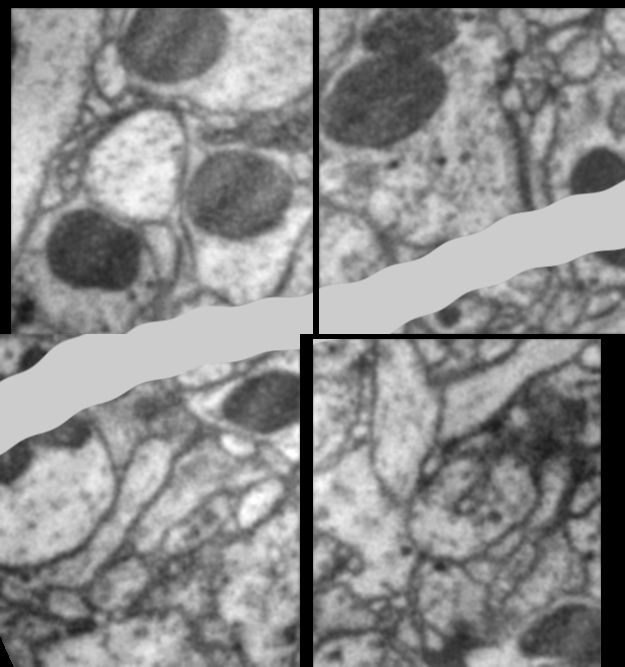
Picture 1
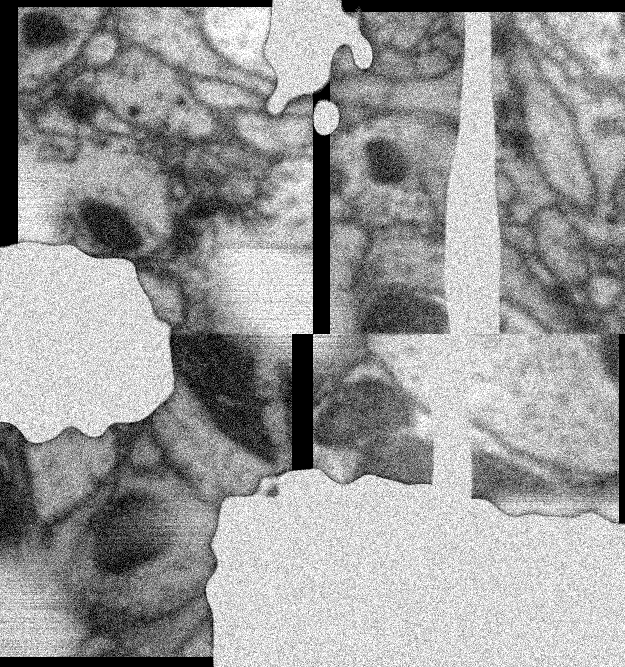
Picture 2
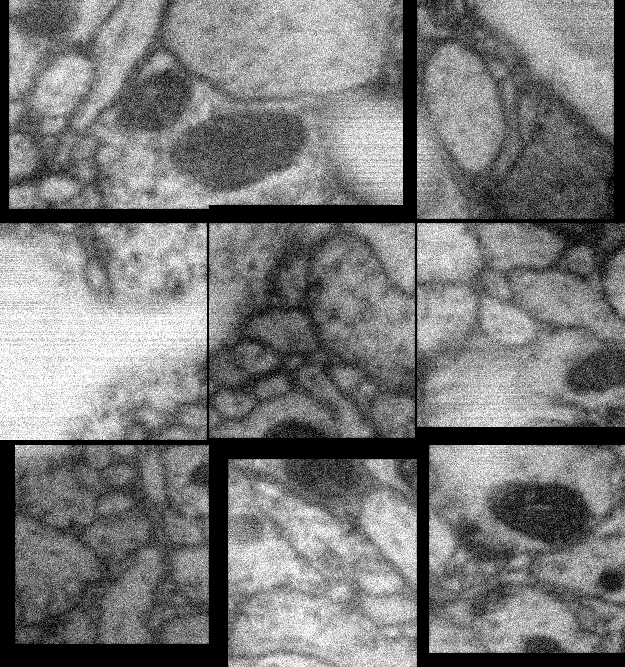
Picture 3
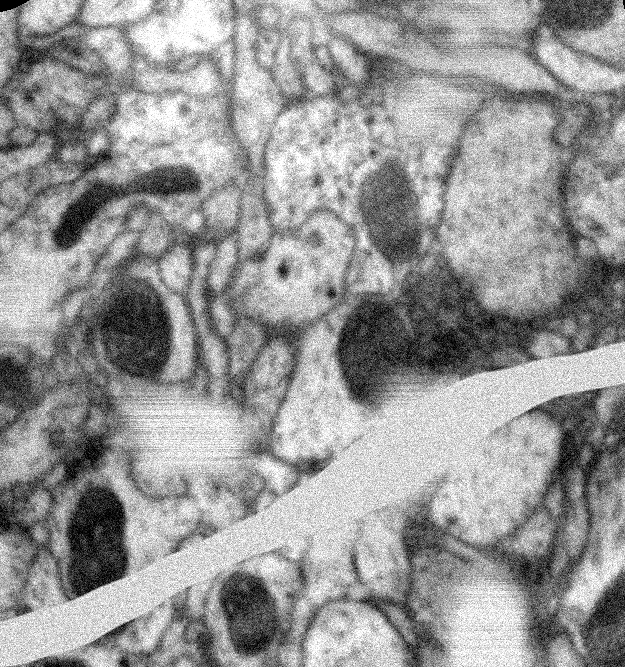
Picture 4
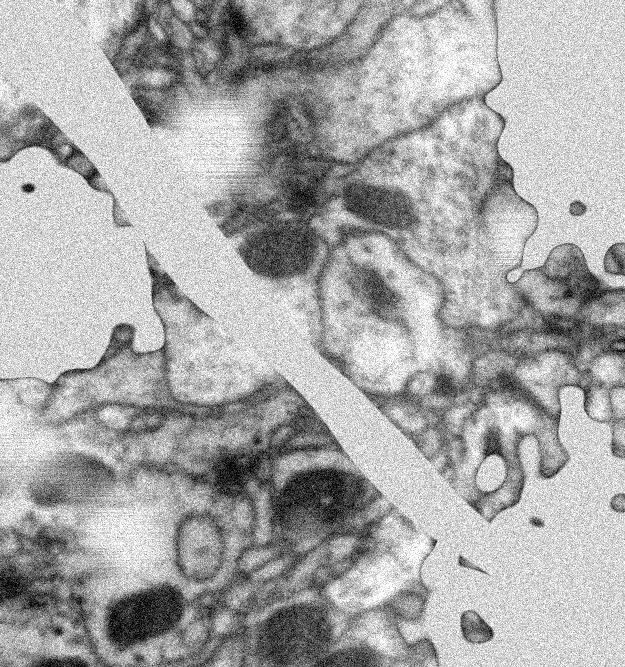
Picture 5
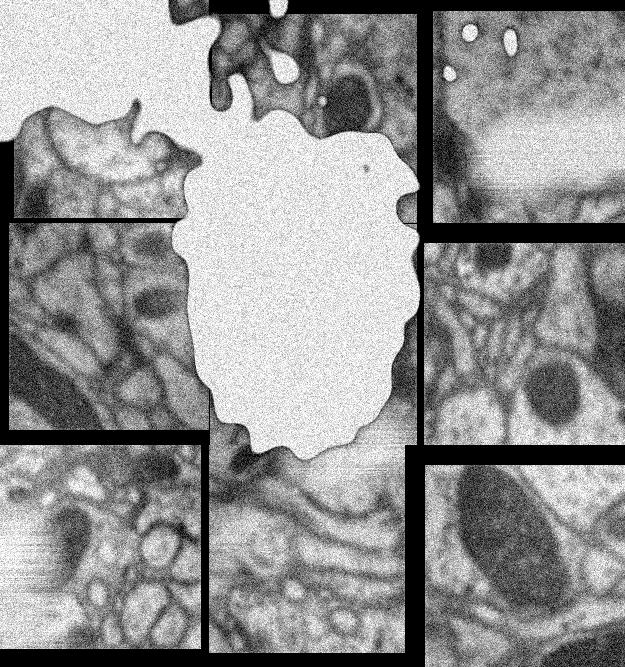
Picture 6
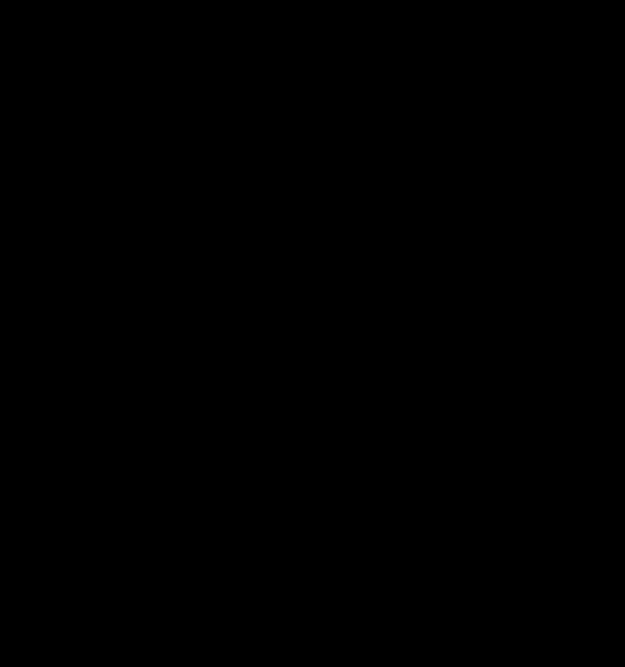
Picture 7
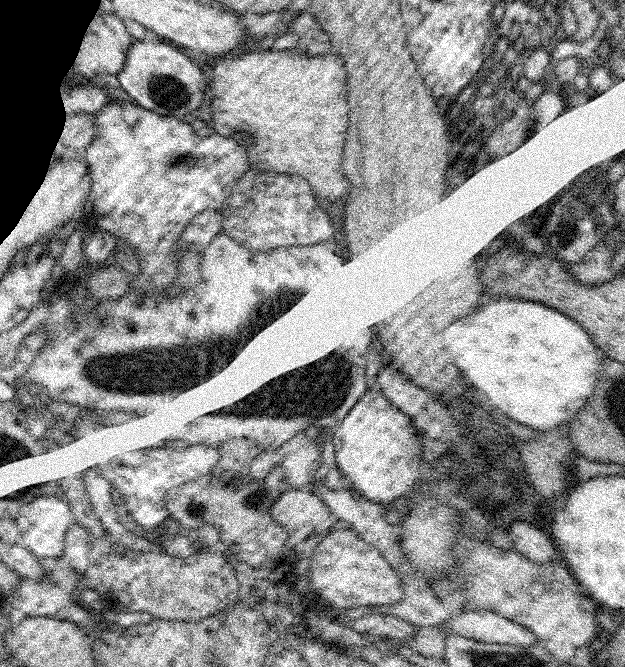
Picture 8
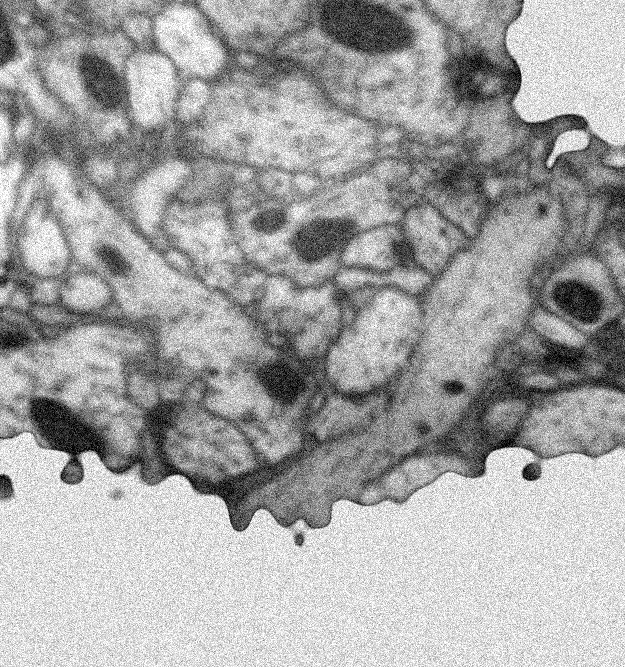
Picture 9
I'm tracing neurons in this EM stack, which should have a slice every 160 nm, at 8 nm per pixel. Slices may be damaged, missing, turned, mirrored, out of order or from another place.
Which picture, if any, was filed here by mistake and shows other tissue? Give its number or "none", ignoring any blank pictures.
6

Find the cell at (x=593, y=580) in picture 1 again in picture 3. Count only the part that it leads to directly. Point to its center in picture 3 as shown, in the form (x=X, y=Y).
(x=200, y=570)

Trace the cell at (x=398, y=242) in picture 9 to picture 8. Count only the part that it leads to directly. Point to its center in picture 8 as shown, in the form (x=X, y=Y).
(x=306, y=518)

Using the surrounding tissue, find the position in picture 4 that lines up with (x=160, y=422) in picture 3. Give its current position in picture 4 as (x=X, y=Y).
(x=159, y=173)

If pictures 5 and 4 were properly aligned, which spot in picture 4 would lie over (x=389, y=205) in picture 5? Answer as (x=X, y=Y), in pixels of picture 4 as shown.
(x=384, y=221)

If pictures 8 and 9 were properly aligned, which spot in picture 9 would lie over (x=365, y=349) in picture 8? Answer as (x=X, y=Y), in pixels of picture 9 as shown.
(x=297, y=442)

